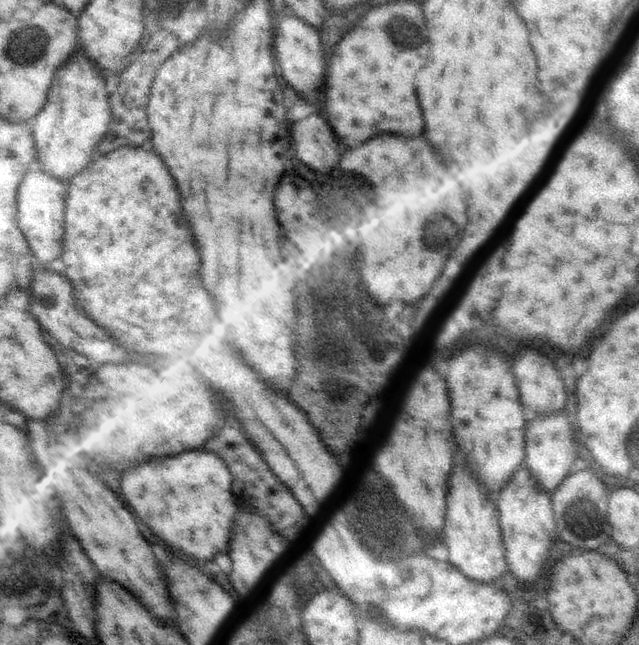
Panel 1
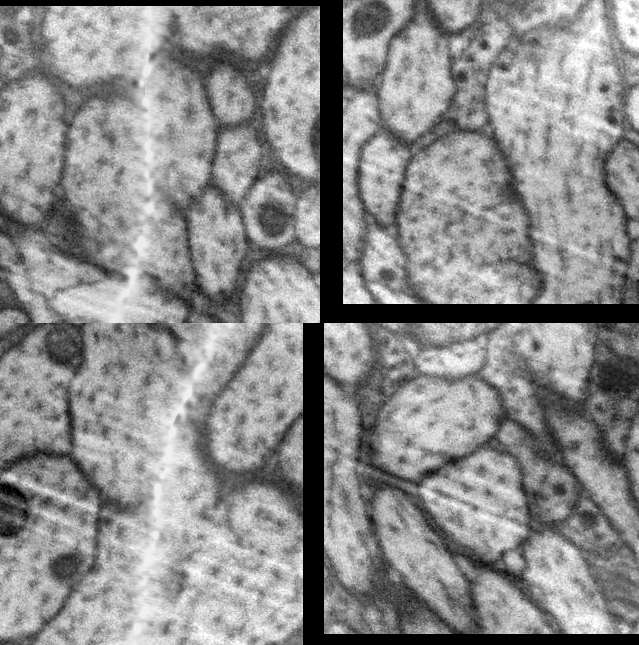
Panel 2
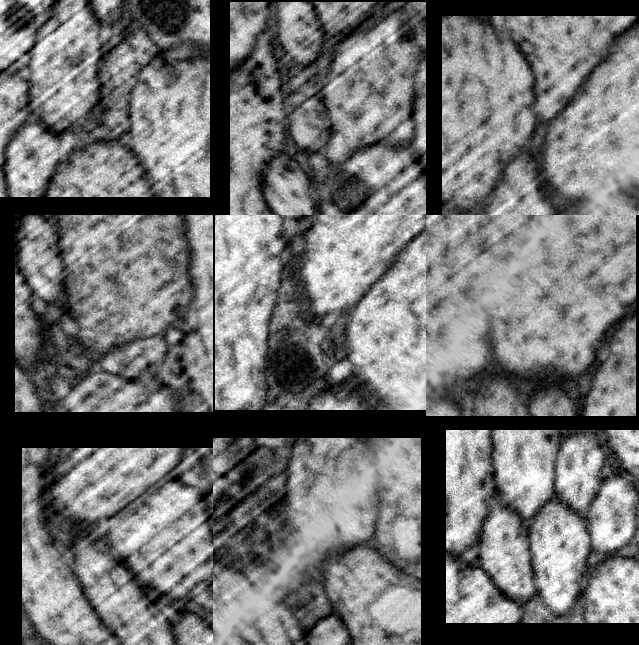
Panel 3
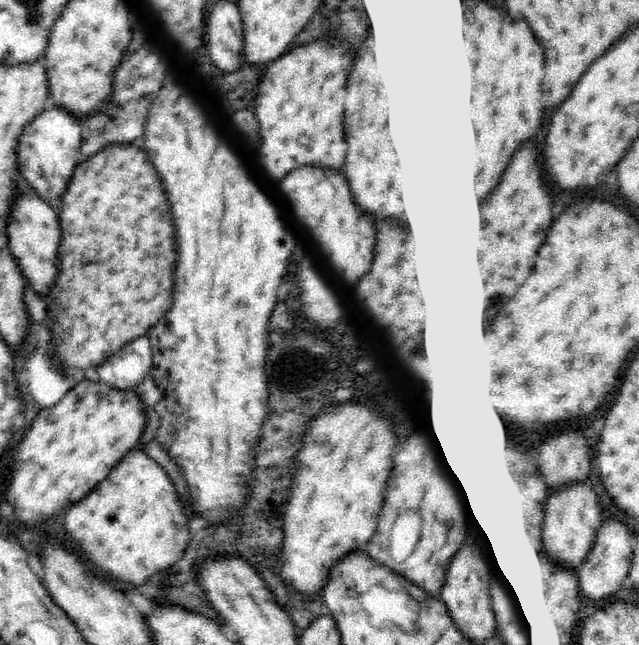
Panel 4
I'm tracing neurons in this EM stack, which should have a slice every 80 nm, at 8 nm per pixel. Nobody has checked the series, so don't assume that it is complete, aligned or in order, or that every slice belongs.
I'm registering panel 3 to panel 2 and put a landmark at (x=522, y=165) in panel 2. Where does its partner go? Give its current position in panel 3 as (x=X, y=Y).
(x=170, y=167)

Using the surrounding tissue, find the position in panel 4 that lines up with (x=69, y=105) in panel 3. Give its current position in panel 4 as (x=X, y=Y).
(x=88, y=103)

